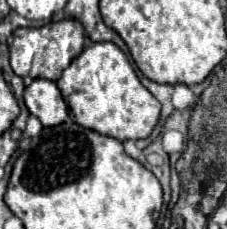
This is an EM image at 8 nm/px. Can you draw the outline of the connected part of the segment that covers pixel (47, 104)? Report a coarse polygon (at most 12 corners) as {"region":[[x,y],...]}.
{"region":[[36,78],[24,102],[42,126],[58,126],[68,106],[52,80]]}

